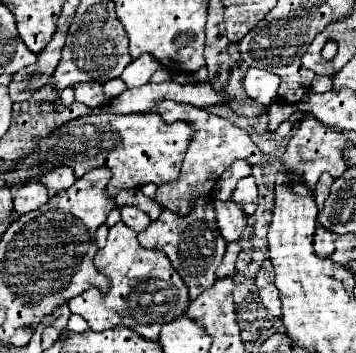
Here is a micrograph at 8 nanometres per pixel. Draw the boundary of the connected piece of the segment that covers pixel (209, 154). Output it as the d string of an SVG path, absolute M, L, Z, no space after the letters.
M159 101L157 103L157 111L163 117L163 121L167 121L167 123L187 121L197 131L201 131L201 135L193 135L193 143L187 149L187 155L185 155L185 161L181 165L181 173L179 173L177 181L173 181L169 185L161 185L157 189L155 201L161 207L167 207L167 209L177 211L181 215L187 215L189 209L191 209L193 199L201 197L201 195L209 197L213 187L215 187L215 181L219 179L219 175L237 159L243 159L249 165L261 165L261 167L269 165L269 157L259 151L259 147L251 141L249 133L239 129L239 127L235 127L227 119L211 115L205 109L199 109L199 107L193 107L193 105L185 105L185 103L175 103L175 101Z

